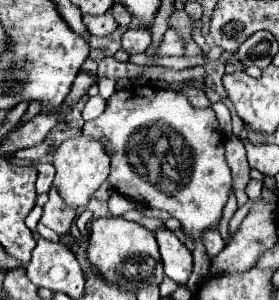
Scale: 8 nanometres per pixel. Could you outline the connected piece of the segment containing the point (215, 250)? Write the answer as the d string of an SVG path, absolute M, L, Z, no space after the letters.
M207 231L207 233L203 235L203 243L205 243L205 247L207 247L207 255L209 255L211 261L213 261L213 259L223 251L223 247L225 247L219 231Z

